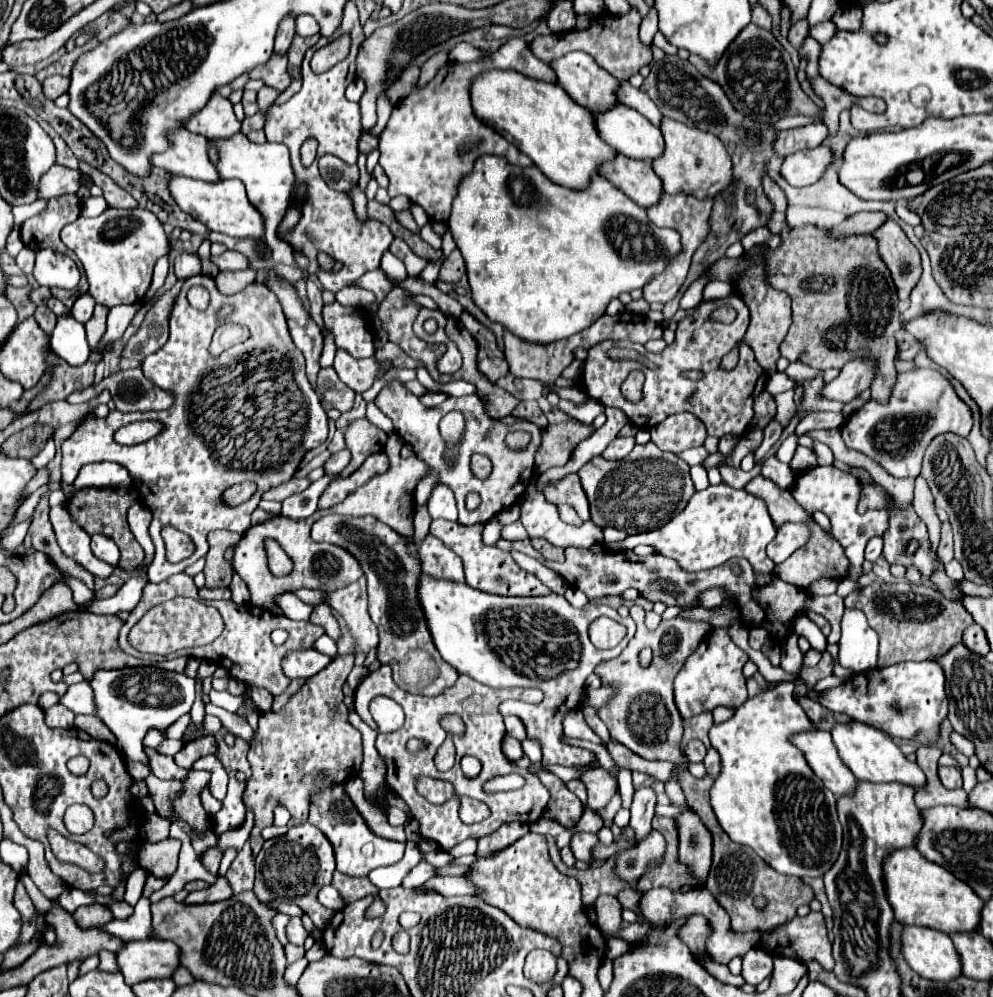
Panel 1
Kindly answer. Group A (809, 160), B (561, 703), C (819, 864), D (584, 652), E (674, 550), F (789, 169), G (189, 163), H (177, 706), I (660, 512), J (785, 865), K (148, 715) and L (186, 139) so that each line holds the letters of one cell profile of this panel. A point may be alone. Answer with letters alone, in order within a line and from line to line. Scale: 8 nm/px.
A F
B D
C J
E
G L
H K
I

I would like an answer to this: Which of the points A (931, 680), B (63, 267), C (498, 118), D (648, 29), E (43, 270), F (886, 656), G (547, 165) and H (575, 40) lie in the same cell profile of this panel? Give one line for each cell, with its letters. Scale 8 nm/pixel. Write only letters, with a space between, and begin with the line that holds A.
A
B E
C G
D
F
H

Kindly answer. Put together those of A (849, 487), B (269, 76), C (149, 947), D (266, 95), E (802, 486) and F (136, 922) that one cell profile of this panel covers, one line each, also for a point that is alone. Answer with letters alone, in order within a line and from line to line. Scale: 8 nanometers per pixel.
A E
B
C
D
F

